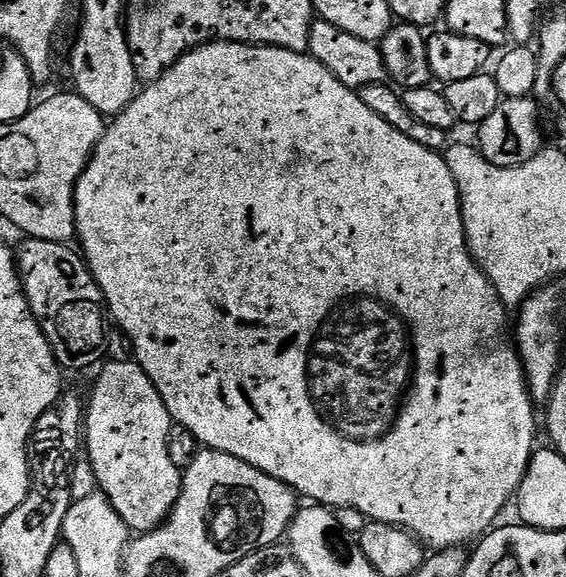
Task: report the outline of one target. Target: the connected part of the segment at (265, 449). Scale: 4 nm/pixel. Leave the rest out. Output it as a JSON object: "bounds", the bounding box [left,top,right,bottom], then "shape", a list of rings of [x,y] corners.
{"bounds":[75,43,537,549],"shape":[[[207,43],[204,47],[194,47],[185,53],[155,83],[148,83],[136,94],[132,103],[120,115],[114,116],[106,124],[101,141],[91,154],[86,169],[75,186],[75,233],[81,254],[87,261],[91,276],[97,281],[101,293],[107,302],[107,310],[114,326],[127,334],[131,347],[135,350],[134,362],[153,381],[157,393],[161,393],[161,401],[169,409],[172,420],[179,423],[209,451],[229,453],[281,481],[295,492],[296,496],[305,498],[315,505],[332,509],[357,509],[372,523],[387,523],[391,527],[402,527],[410,531],[416,539],[431,549],[454,549],[471,545],[496,526],[499,514],[507,507],[507,502],[516,498],[521,481],[525,477],[525,469],[529,465],[531,455],[537,449],[535,443],[535,410],[536,404],[531,398],[527,385],[527,375],[523,371],[523,362],[519,359],[519,348],[513,338],[512,328],[507,327],[509,309],[501,301],[497,289],[485,277],[485,273],[475,264],[475,258],[467,247],[465,225],[461,213],[461,197],[457,189],[457,181],[453,181],[453,173],[449,173],[446,158],[438,151],[425,149],[425,145],[417,145],[417,141],[409,141],[405,133],[397,133],[389,121],[381,121],[365,101],[361,101],[358,91],[351,91],[321,61],[317,61],[310,53],[290,51],[280,47],[261,47],[254,43]]]}

